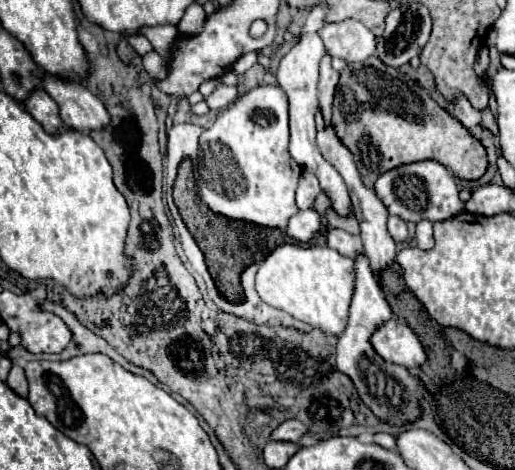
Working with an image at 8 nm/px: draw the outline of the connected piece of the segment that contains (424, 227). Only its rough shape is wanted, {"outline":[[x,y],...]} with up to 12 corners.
{"outline":[[432,223],[416,225],[416,243],[422,251],[434,247]]}

